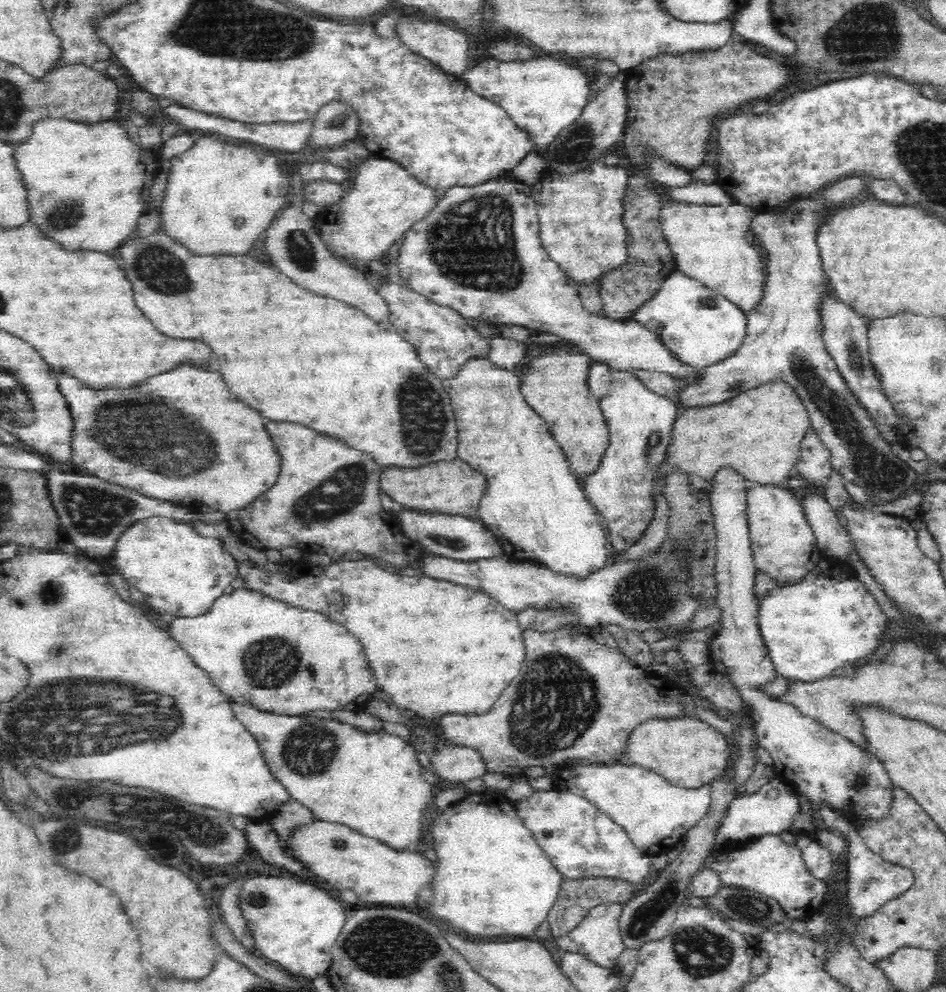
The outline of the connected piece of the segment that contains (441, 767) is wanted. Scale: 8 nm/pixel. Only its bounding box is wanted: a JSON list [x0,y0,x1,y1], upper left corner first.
[430,745,487,784]

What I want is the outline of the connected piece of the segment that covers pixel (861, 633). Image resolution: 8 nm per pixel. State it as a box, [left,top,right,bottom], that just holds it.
[758,559,892,682]

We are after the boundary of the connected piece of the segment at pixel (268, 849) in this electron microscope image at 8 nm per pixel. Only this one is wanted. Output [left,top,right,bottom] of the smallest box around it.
[245,820,304,876]

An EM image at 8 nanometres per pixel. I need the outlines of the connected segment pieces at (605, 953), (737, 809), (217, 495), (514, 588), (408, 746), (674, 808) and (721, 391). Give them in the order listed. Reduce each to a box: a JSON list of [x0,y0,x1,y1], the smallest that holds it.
[[554,901,627,969],[715,776,800,848],[58,364,280,514],[420,540,711,666],[232,704,436,851],[564,761,711,855],[675,174,920,503]]

